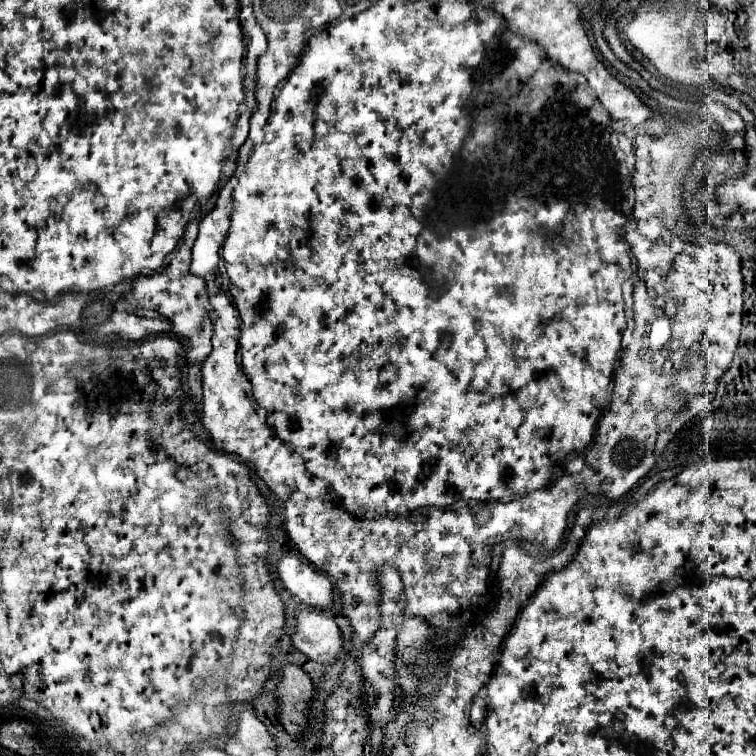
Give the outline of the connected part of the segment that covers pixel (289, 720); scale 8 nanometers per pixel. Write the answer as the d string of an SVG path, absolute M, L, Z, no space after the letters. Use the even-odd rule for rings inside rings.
M283 664L281 678L275 692L277 692L277 702L279 702L279 720L283 728L293 738L297 738L307 724L305 708L313 694L311 678L299 666Z

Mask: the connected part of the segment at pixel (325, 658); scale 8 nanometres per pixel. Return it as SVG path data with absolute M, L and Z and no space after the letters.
M297 608L295 620L297 624L291 634L293 646L315 662L333 662L343 644L333 616L325 616L321 610Z

